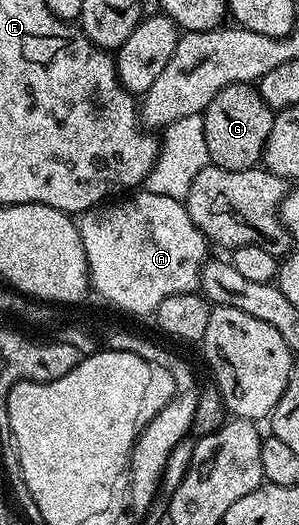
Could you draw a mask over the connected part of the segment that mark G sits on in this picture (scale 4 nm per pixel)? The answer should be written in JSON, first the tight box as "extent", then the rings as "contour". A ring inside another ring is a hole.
{"extent":[202,83,274,171],"contour":[[[235,83],[218,93],[202,112],[202,129],[208,142],[208,157],[215,166],[231,171],[245,171],[263,160],[264,146],[270,137],[274,108],[250,83]]]}

